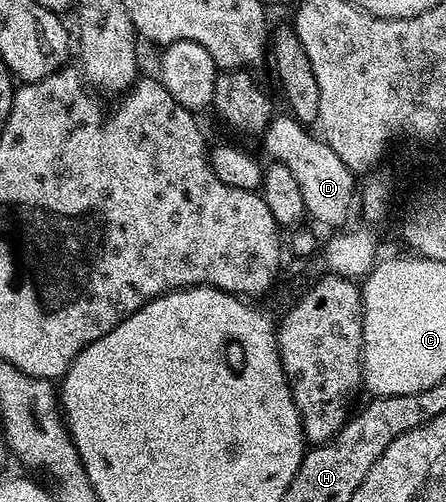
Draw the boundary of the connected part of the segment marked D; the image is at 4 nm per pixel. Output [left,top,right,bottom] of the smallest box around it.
[264,116,356,226]

